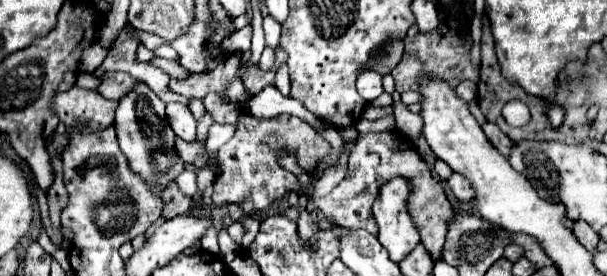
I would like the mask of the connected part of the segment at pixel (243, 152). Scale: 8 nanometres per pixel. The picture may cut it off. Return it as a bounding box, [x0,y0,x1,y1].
[212,113,330,213]

